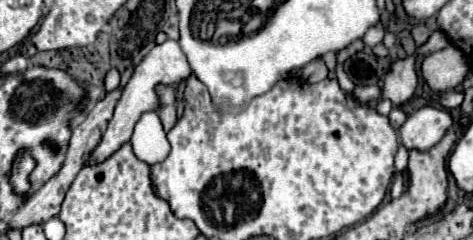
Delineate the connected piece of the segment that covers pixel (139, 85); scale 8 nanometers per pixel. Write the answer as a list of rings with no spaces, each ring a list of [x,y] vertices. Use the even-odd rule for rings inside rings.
[[[164,41],[162,45],[156,45],[152,47],[152,51],[136,65],[134,69],[134,75],[130,77],[130,81],[124,85],[124,93],[116,105],[116,111],[114,111],[114,117],[110,119],[108,123],[108,129],[106,133],[102,135],[102,141],[98,143],[98,147],[90,153],[90,157],[86,159],[86,165],[98,165],[100,161],[106,161],[112,153],[116,153],[116,149],[120,149],[120,145],[128,143],[130,137],[132,137],[132,129],[136,125],[136,121],[140,119],[140,115],[144,111],[158,111],[158,95],[154,91],[154,87],[158,83],[164,83],[164,85],[174,85],[178,87],[178,83],[182,79],[186,79],[188,75],[192,73],[190,65],[188,65],[188,59],[184,55],[184,51],[180,49],[178,41]]]

